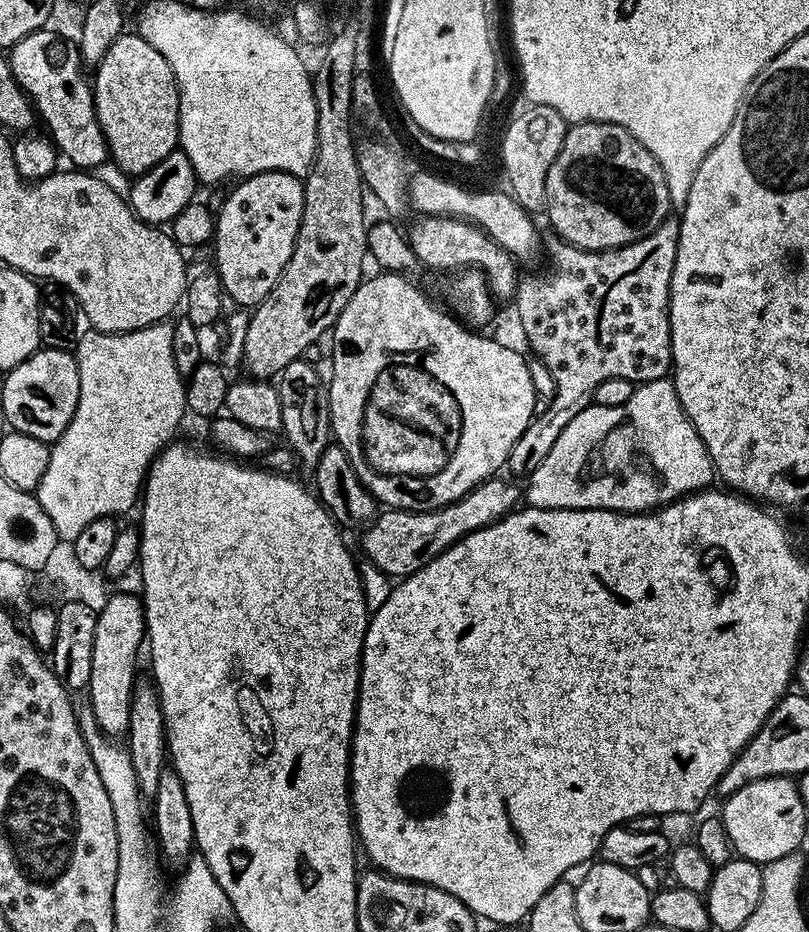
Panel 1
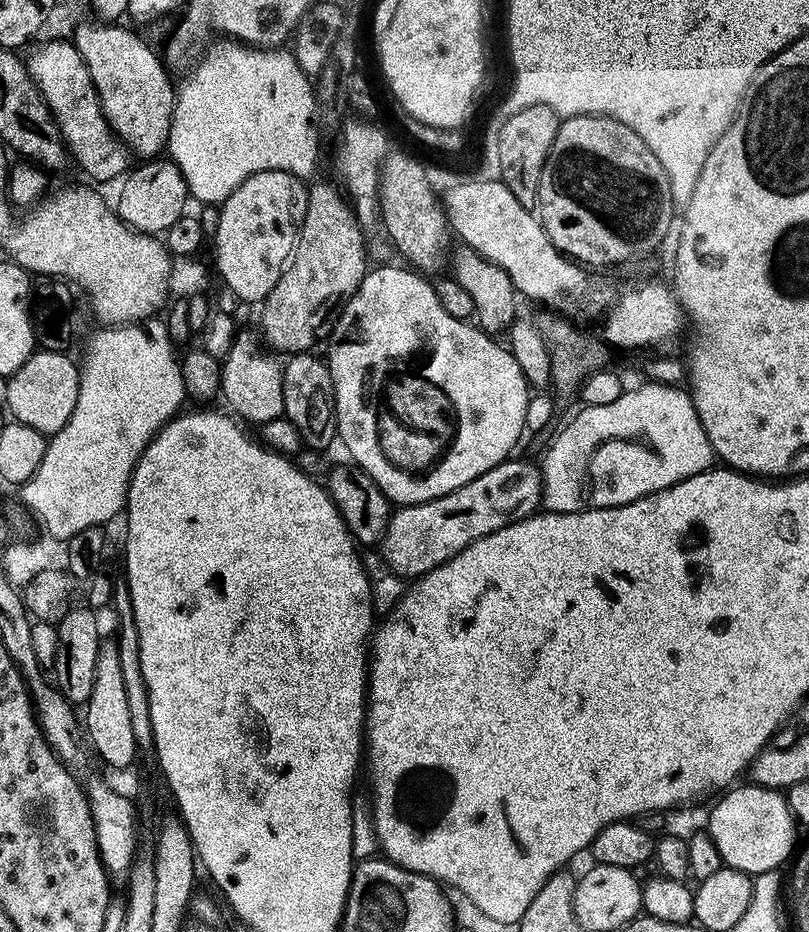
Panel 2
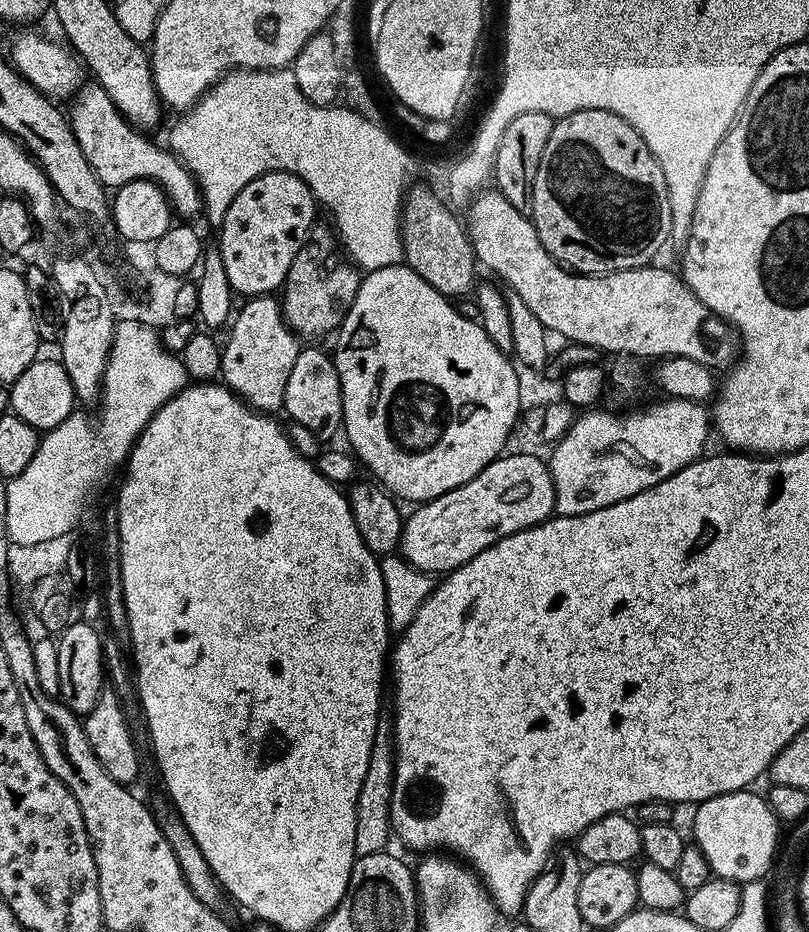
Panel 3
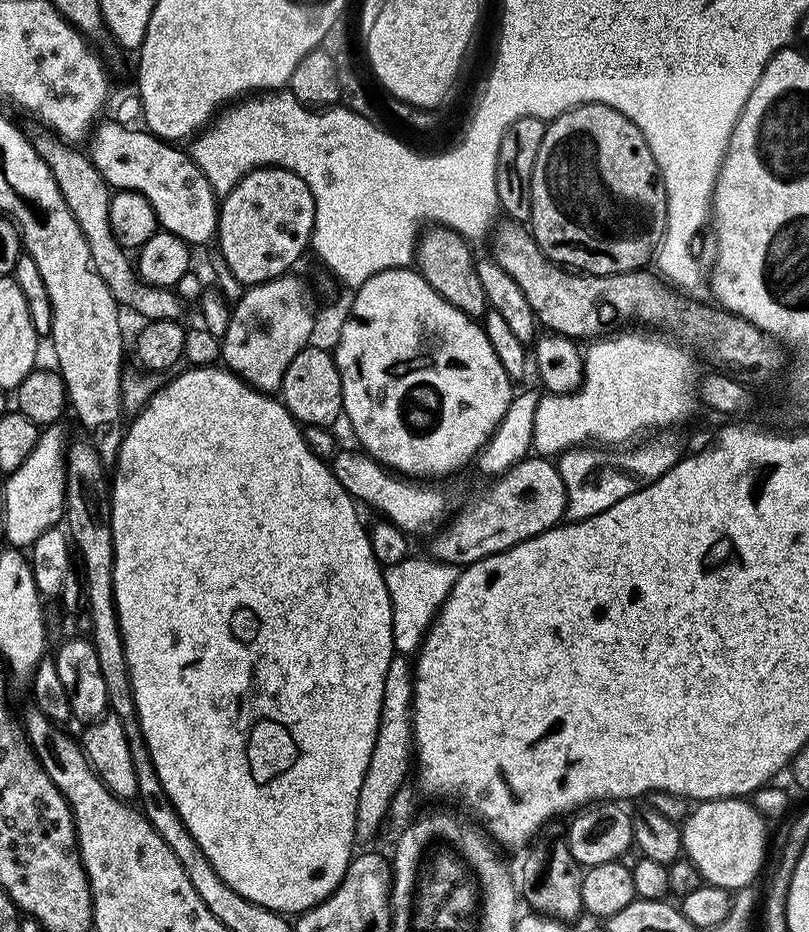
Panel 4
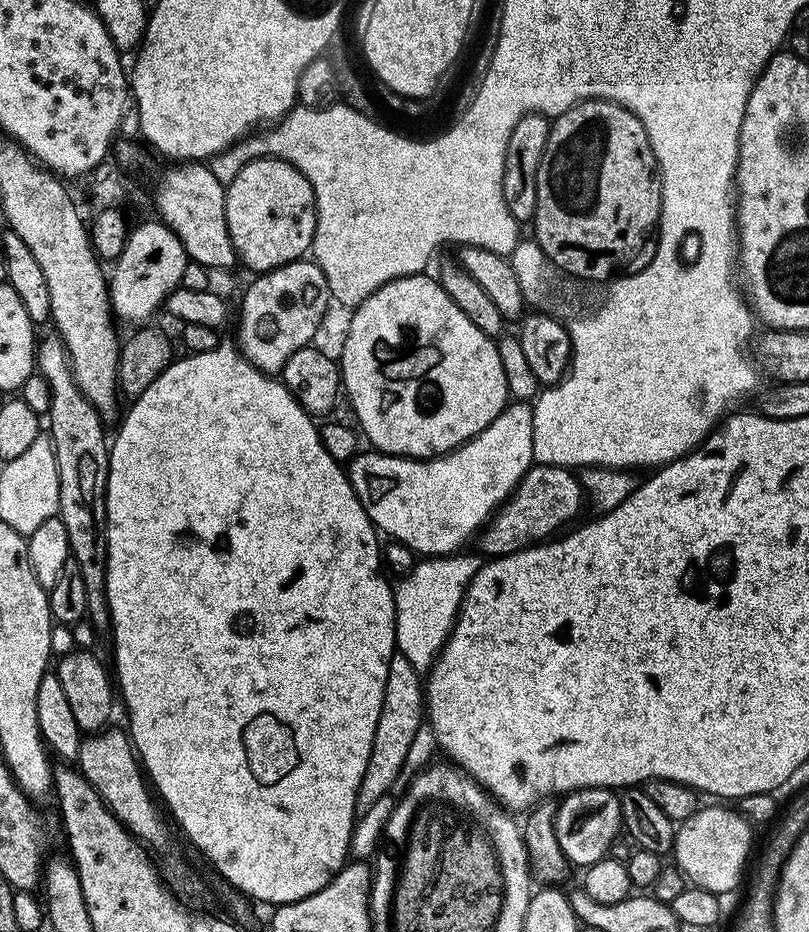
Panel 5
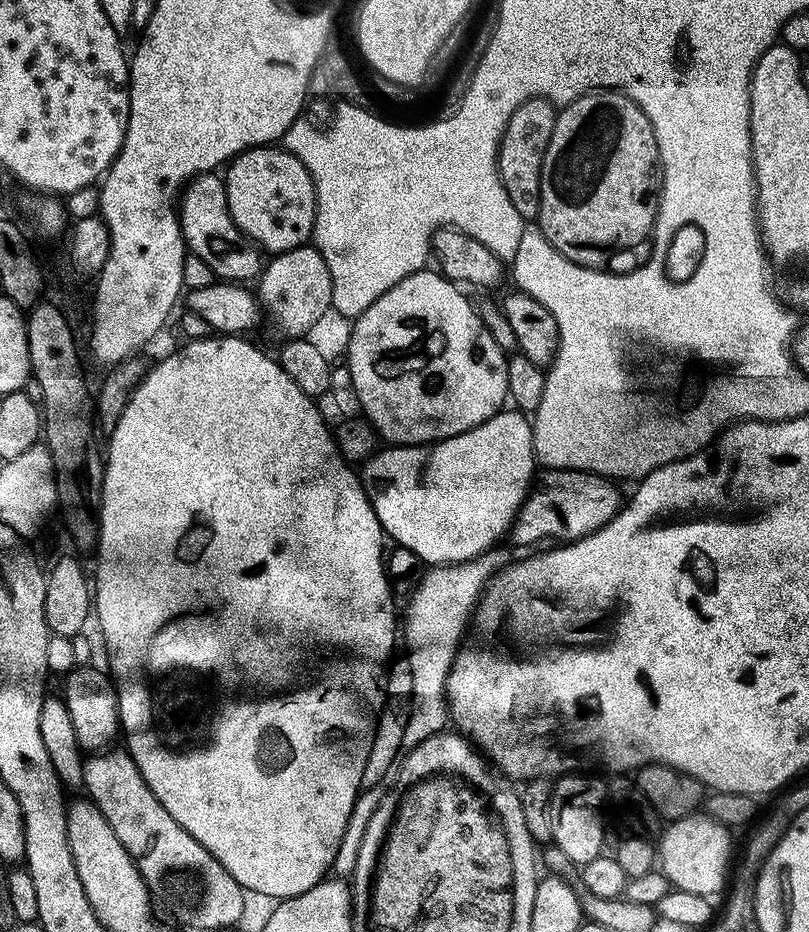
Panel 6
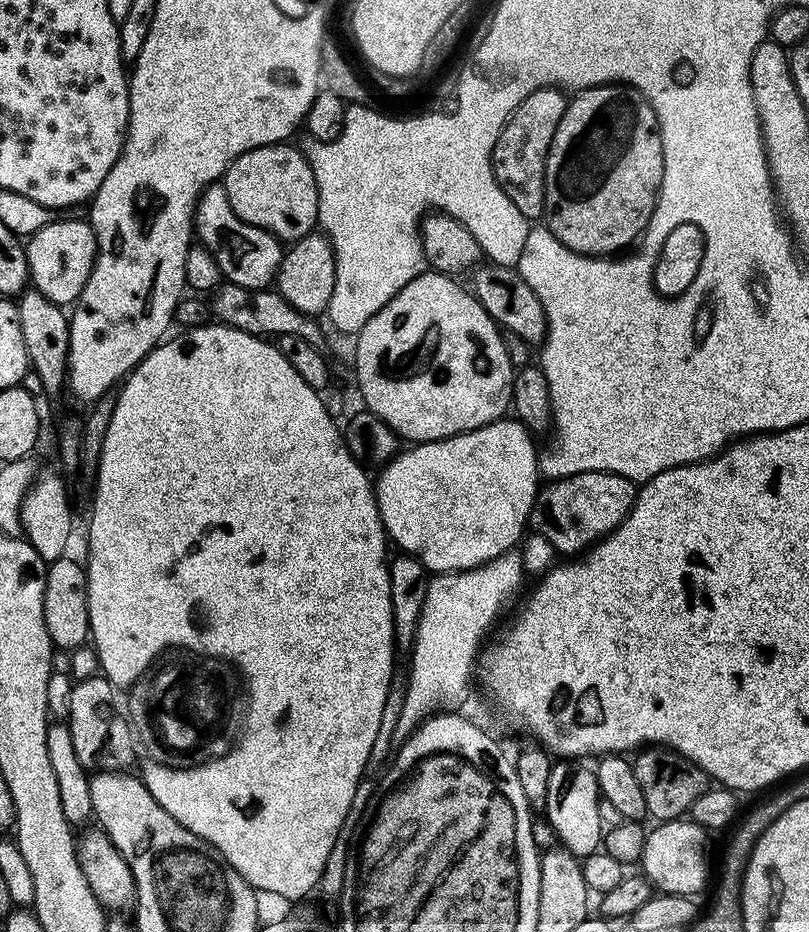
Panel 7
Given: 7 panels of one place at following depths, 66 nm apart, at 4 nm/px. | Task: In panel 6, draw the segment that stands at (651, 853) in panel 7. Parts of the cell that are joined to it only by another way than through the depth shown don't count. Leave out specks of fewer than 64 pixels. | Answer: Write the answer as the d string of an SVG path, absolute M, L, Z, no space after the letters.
M693 814L674 820L665 828L668 829L664 837L658 840L658 868L671 887L690 890L690 894L702 894L709 898L715 897L715 892L723 893L730 872L730 861L734 856L733 833L707 814Z

